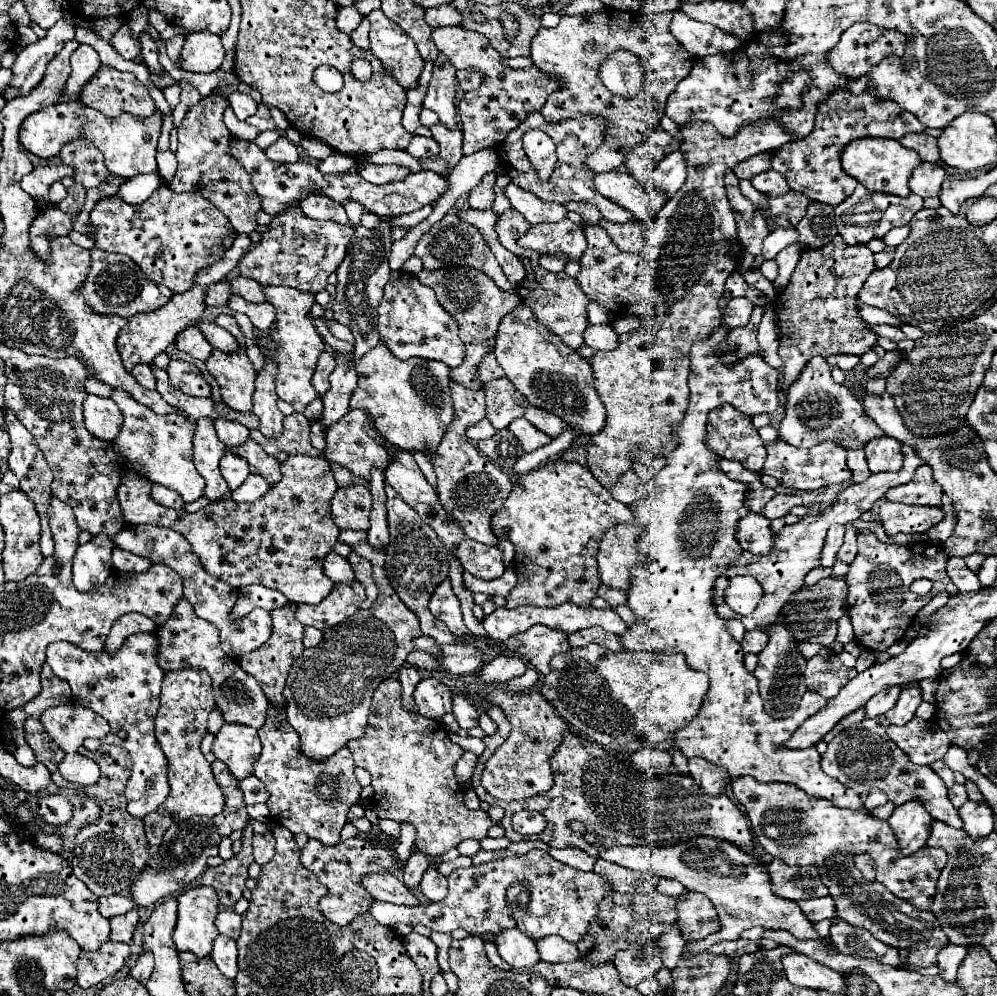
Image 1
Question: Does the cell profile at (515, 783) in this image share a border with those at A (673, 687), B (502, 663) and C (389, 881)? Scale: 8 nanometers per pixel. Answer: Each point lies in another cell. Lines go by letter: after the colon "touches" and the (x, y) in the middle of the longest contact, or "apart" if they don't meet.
A: touches (555, 710)
B: touches (494, 683)
C: apart

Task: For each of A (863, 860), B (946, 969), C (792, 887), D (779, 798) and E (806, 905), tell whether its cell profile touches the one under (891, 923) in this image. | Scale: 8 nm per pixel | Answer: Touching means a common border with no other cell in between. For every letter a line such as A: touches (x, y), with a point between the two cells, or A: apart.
A: touches (860, 871)
B: touches (937, 958)
C: touches (822, 881)
D: touches (832, 854)
E: touches (833, 903)

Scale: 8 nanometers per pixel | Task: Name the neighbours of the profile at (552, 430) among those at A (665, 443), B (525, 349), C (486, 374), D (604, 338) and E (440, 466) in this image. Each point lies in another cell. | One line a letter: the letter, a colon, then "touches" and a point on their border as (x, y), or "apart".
A: apart
B: touches (550, 412)
C: apart
D: apart
E: apart

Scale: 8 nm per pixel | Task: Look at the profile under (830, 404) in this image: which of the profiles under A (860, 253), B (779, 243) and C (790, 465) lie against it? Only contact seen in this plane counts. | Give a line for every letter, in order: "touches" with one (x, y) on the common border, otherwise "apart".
A: touches (802, 371)
B: apart
C: touches (812, 446)

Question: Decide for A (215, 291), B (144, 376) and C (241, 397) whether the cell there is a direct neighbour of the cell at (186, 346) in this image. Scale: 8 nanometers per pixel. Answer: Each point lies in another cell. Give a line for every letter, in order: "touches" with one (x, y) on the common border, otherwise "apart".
A: apart
B: apart
C: touches (209, 354)

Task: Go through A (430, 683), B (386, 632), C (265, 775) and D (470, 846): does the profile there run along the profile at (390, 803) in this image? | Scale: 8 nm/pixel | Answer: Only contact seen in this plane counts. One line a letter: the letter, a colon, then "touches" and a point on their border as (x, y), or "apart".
A: touches (428, 717)
B: touches (365, 724)
C: touches (351, 755)
D: touches (467, 838)

